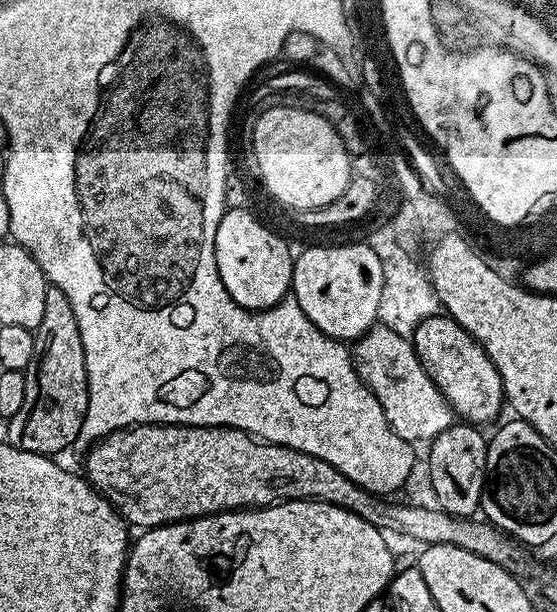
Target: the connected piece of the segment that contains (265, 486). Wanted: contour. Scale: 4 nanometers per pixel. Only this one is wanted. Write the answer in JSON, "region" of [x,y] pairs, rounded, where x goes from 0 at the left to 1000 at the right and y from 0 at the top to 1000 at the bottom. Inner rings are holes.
{"region":[[[241,693],[237,699],[185,714],[154,739],[160,740],[153,745],[153,783],[208,830],[226,858],[239,861],[241,856],[246,866],[346,850],[352,843],[381,843],[386,837],[478,830],[483,824],[506,824],[510,817],[571,817],[634,837],[675,863],[700,863],[720,876],[758,882],[754,887],[763,892],[801,889],[824,892],[824,899],[846,899],[846,905],[860,905],[860,912],[874,912],[874,918],[889,918],[905,930],[916,926],[914,915],[932,913],[939,900],[930,884],[869,846],[813,843],[783,827],[740,830],[734,824],[691,824],[698,820],[686,820],[682,812],[625,784],[607,765],[594,761],[594,755],[580,755],[580,748],[544,742],[506,725],[463,722],[427,699],[366,699],[363,693]]]}

